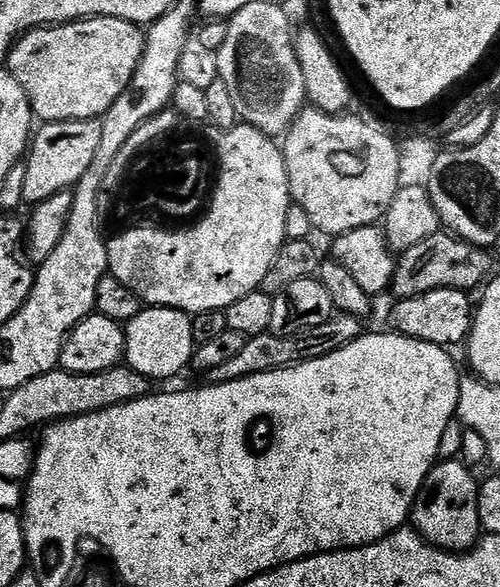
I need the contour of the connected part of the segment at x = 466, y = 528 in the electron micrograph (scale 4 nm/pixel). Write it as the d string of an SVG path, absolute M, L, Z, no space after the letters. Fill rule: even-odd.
M457 459L438 462L429 471L417 502L413 505L412 526L426 543L442 551L468 551L477 546L483 530L479 519L479 479L476 479Z

